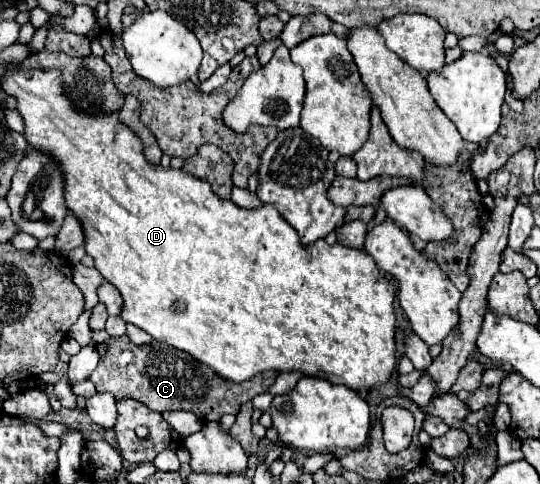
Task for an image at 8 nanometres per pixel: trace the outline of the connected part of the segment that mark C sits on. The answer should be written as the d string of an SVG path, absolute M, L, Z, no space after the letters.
M127 336L107 338L105 342L97 344L97 354L99 354L99 364L87 378L95 384L97 392L111 392L115 400L133 398L137 402L143 402L147 408L155 412L187 410L193 412L203 422L219 420L223 414L237 414L243 402L249 402L257 394L267 392L279 374L275 370L269 370L253 376L247 382L237 384L221 378L215 370L195 360L187 352L181 352L157 340L145 346L135 346Z

